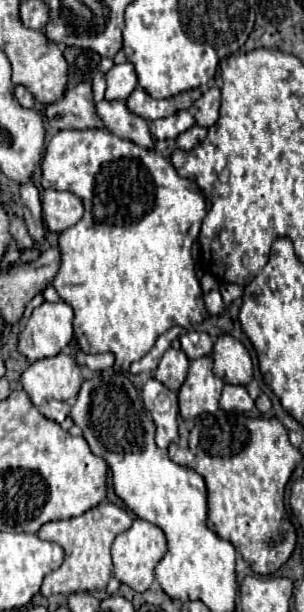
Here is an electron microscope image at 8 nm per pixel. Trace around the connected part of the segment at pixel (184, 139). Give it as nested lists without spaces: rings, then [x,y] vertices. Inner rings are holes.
[[[194,125],[194,127],[190,127],[188,131],[184,131],[182,135],[178,135],[176,143],[178,143],[178,147],[180,147],[180,149],[190,151],[192,147],[196,147],[198,143],[202,143],[202,141],[204,141],[206,131],[208,131],[206,127],[198,127],[198,125]]]

